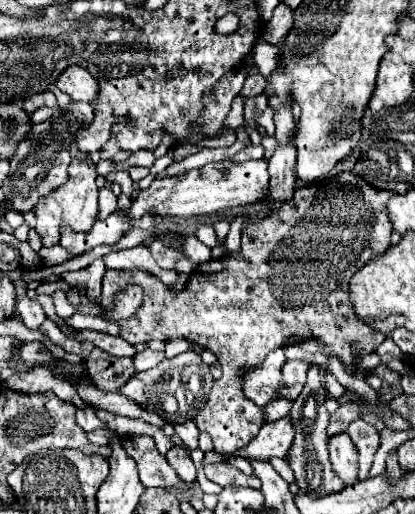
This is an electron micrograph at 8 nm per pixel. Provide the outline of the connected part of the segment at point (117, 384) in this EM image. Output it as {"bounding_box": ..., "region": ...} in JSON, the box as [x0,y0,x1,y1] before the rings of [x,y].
{"bounding_box":[85,348,135,392],"region":[[[93,348],[85,364],[91,382],[105,392],[117,392],[135,372],[133,358],[119,358],[99,348]]]}

